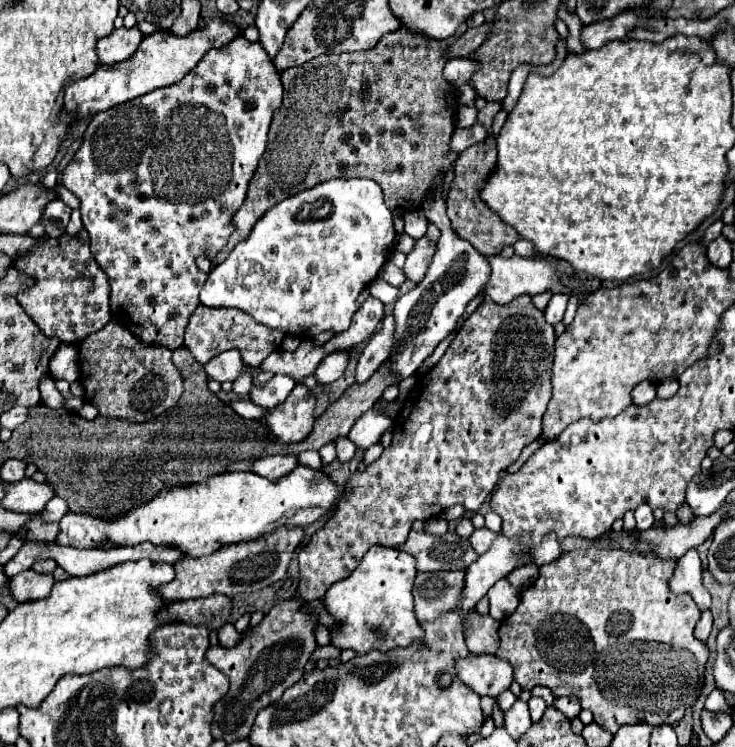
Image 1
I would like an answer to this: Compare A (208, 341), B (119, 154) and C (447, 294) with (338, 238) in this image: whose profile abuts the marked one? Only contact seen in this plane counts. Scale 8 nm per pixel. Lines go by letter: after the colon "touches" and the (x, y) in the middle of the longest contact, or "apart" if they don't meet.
A: touches (247, 315)
B: touches (201, 288)
C: apart

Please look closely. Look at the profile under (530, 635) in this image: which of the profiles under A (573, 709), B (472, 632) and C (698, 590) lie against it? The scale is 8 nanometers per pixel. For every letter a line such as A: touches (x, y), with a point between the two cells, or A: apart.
A: touches (569, 696)
B: touches (499, 637)
C: touches (682, 593)

